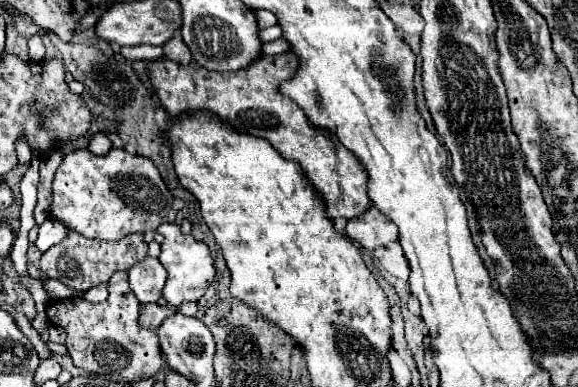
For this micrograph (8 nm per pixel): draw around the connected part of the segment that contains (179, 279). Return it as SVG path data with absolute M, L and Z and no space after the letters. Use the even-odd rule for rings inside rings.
M163 222L157 228L157 232L161 232L165 236L165 240L161 244L161 254L159 254L159 262L167 270L163 298L167 300L169 306L179 306L181 302L189 302L189 300L199 300L215 276L213 258L211 258L207 244L195 240L193 236L181 234L180 227L176 223Z

